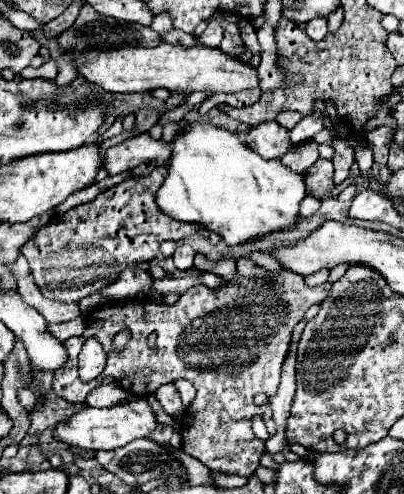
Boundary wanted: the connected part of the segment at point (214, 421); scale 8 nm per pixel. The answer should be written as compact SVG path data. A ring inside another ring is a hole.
M288 269L284 271L268 271L268 279L234 279L228 285L222 285L218 289L210 289L206 285L192 287L184 295L178 297L174 305L160 303L152 305L148 297L134 297L134 299L122 299L122 301L108 301L102 307L96 307L90 311L84 321L86 321L86 331L80 337L70 337L64 347L68 349L68 365L54 375L54 391L58 397L70 401L70 403L84 403L88 393L98 387L98 377L82 383L78 377L78 353L82 343L88 337L96 337L104 351L108 351L108 363L106 369L102 371L102 377L114 377L116 383L126 389L130 395L136 397L148 397L152 395L160 385L172 383L176 379L188 379L196 387L196 399L192 405L186 409L186 415L180 425L182 433L182 451L200 463L204 463L208 469L224 475L242 475L250 477L262 459L264 453L264 441L254 437L250 419L254 415L262 415L266 421L268 431L274 431L274 421L272 421L272 409L268 403L256 405L254 395L256 393L266 393L268 397L276 393L278 383L280 383L280 369L282 363L288 355L290 347L290 335L296 323L304 317L304 313L316 305L322 303L324 297L328 295L330 283L322 283L318 287L308 287L304 283L304 277L298 273L292 273ZM120 329L130 329L132 339L130 343L118 353L112 349L112 337ZM148 333L156 333L156 347L148 347L146 337Z

